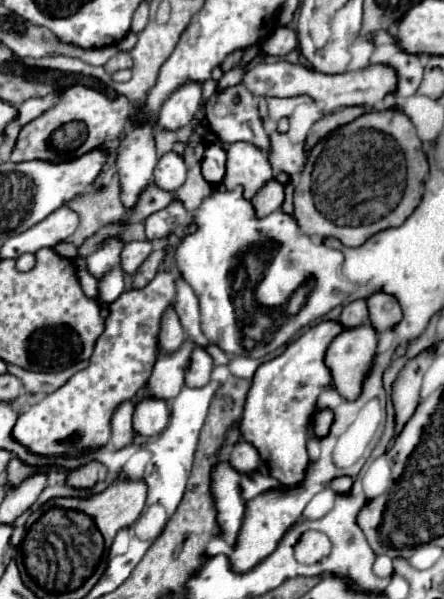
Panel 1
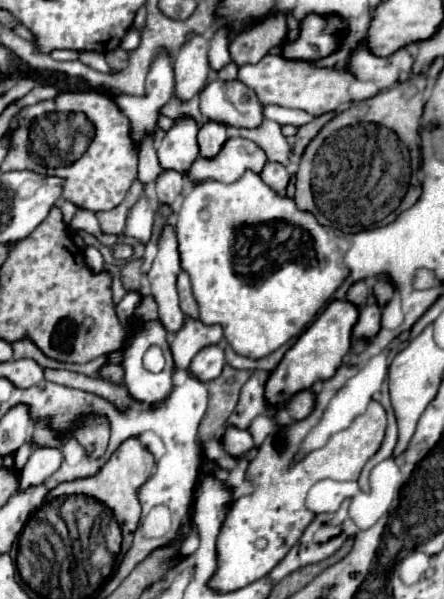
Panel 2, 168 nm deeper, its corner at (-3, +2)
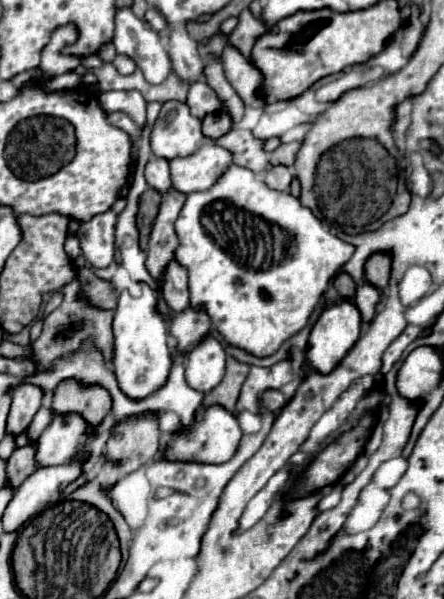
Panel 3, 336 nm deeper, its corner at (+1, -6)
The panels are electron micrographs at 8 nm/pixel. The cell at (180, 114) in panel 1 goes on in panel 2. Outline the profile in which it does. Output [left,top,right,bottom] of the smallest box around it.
[174,34,208,100]

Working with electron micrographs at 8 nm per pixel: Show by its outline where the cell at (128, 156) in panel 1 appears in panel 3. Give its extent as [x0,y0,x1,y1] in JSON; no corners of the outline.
[112,8,172,84]

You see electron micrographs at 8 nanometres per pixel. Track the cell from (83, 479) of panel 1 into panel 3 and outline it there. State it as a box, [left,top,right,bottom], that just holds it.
[52,380,110,434]

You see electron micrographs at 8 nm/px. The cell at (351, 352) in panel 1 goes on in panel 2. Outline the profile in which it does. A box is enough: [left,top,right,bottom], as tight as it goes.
[354,302,382,338]

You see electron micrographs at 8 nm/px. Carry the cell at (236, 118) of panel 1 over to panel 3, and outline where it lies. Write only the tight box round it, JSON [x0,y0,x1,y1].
[186,80,224,120]

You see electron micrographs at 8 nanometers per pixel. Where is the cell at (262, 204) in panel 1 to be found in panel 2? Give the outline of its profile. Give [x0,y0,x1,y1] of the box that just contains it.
[260,164,290,192]

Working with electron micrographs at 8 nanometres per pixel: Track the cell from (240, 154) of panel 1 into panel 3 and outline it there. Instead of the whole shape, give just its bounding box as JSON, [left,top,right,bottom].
[170,142,232,194]

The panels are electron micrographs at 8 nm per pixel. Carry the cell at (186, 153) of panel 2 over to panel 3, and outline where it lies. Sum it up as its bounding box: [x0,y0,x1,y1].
[150,102,212,160]

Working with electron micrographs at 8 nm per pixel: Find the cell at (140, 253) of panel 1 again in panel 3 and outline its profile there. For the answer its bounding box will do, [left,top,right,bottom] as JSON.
[78,198,126,268]

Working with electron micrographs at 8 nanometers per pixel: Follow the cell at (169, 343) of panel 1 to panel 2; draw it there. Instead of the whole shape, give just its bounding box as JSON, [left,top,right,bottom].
[148,224,186,332]

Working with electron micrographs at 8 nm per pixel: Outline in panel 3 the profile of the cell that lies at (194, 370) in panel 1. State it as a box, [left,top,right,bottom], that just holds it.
[186,336,226,392]

